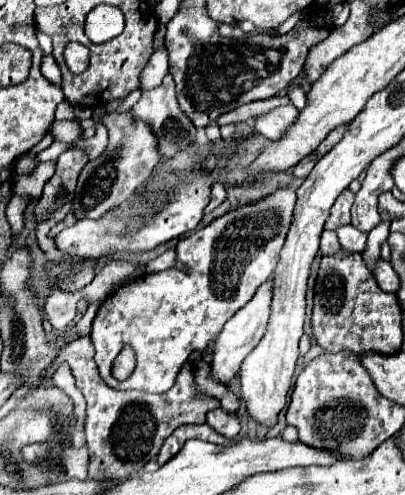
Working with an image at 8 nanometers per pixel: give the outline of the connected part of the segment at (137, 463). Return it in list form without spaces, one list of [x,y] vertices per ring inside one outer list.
[[[90,336],[74,340],[62,354],[58,354],[48,369],[46,380],[57,370],[60,362],[68,362],[76,378],[76,386],[82,390],[88,408],[86,408],[86,444],[90,452],[88,476],[90,478],[126,478],[138,472],[148,460],[156,458],[162,440],[172,434],[180,424],[202,424],[206,412],[220,406],[216,398],[204,396],[196,388],[194,366],[186,362],[178,374],[175,385],[164,394],[150,394],[140,390],[116,390],[110,388],[100,376],[94,362],[94,346]]]

